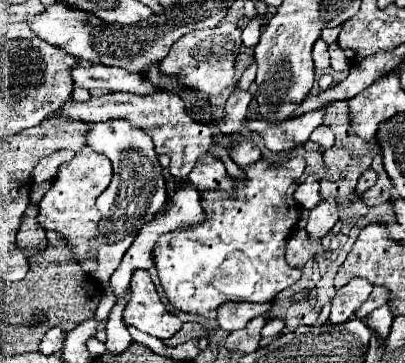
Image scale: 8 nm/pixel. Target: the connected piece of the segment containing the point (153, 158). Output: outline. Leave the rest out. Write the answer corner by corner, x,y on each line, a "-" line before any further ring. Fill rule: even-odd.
120,120
120,124
128,132
112,132
116,128
108,124
94,124
86,134
86,144
96,152
106,154
114,168
114,178
110,186
96,202
102,214
98,226
100,234
98,238
94,238
94,242
90,242
90,246
98,250
98,274
94,274
94,278
100,282
110,280
112,276
112,242
116,244
116,236
102,236
102,234
138,234
140,228
148,220
152,220
166,204
166,180
162,176
162,166
154,152
152,138
126,120

